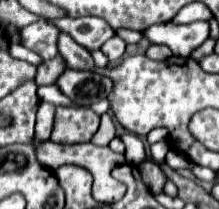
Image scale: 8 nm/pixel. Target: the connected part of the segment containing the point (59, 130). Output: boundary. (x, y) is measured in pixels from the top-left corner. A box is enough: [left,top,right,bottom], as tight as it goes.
[52,107,100,143]

